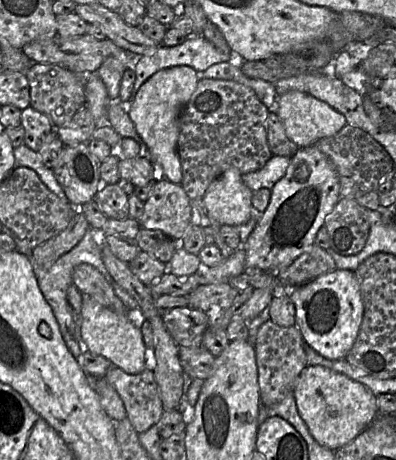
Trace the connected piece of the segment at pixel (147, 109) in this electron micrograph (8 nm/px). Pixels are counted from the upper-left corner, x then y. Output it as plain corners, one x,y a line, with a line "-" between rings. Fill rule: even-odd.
185,65
159,70
143,83
133,102
126,108
154,162
162,167
164,179
174,184
181,185
182,181
181,163
177,152
179,117
200,78
200,73

